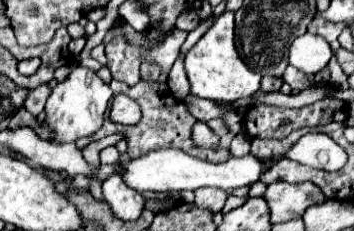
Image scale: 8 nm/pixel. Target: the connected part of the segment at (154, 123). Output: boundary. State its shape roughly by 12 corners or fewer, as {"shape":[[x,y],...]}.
{"shape":[[165,83],[109,85],[139,103],[137,125],[105,125],[89,141],[115,131],[129,149],[195,149],[195,117]]}

